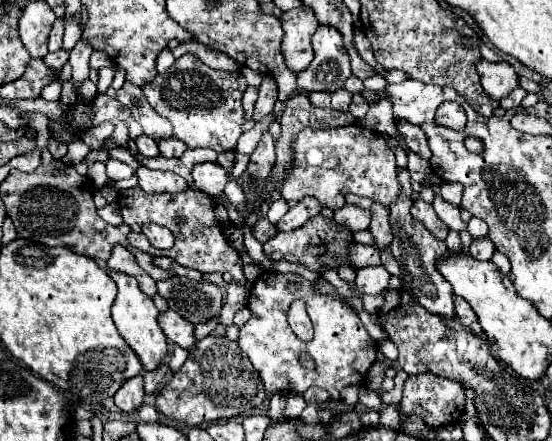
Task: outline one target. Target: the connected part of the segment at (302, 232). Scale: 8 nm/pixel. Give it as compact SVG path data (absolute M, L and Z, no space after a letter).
M317 214L299 230L277 232L271 240L263 244L263 248L271 260L287 260L287 262L301 264L309 270L323 272L325 268L337 270L341 266L351 266L351 262L347 262L347 246L351 242L355 242L351 230L343 230L343 226L335 226L333 218L325 218L323 214Z

